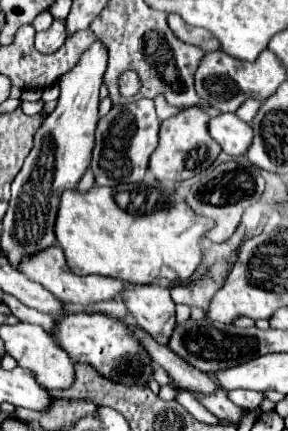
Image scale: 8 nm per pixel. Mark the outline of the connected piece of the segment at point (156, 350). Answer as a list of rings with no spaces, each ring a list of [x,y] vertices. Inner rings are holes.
[[[138,330],[136,338],[148,350],[150,358],[156,364],[160,364],[178,386],[182,386],[186,390],[198,390],[198,392],[204,392],[204,394],[210,394],[210,392],[218,390],[218,386],[208,378],[208,374],[190,366],[178,354],[172,354],[172,350],[168,350],[166,346],[158,346],[152,336]]]

